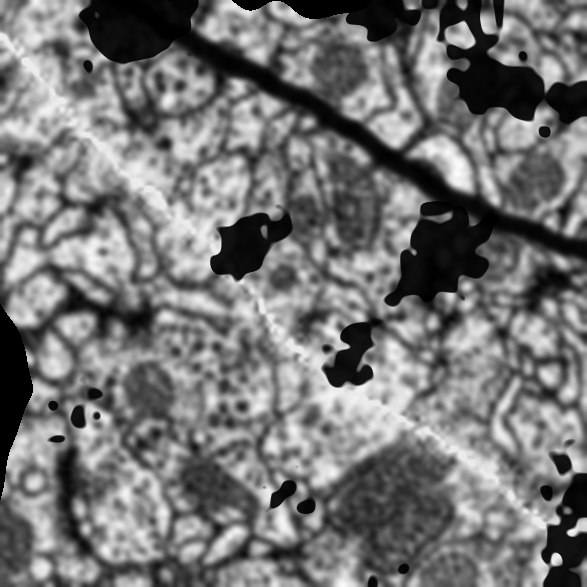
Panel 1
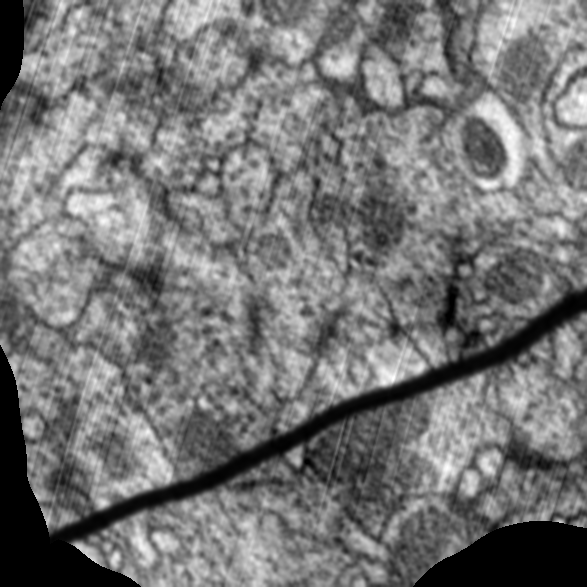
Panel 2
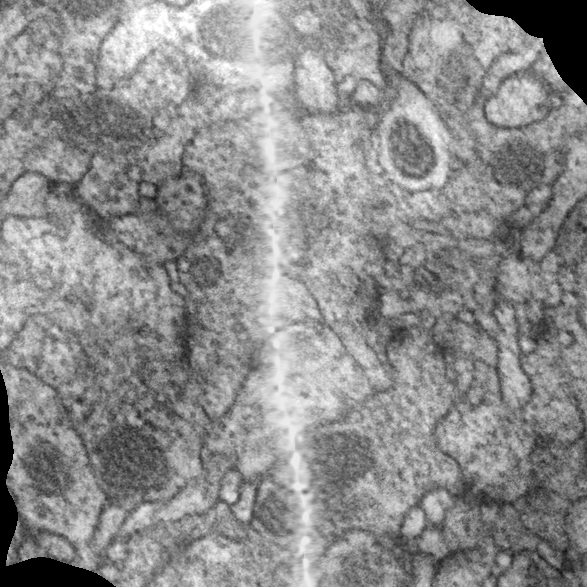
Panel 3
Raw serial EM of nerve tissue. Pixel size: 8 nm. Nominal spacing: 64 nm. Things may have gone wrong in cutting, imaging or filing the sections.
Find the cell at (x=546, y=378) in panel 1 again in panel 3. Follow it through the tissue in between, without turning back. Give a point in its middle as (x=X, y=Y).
(x=485, y=376)

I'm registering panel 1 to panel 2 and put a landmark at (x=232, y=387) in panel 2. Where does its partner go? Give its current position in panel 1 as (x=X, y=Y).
(x=226, y=417)

